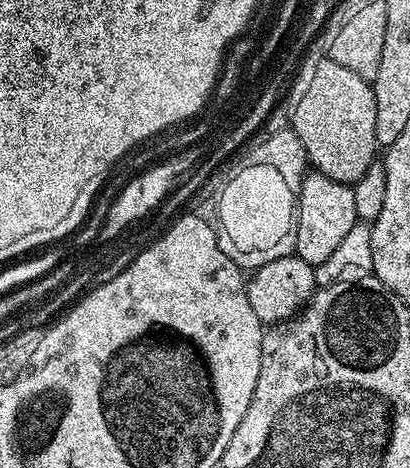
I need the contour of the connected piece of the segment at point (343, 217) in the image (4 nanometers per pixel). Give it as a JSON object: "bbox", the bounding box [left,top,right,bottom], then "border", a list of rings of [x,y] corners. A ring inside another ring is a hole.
{"bbox":[294,171,359,266],"border":[[[316,171],[303,176],[298,195],[298,229],[294,243],[294,251],[301,260],[315,266],[324,262],[356,223],[359,223],[359,218],[351,185],[341,184]]]}

